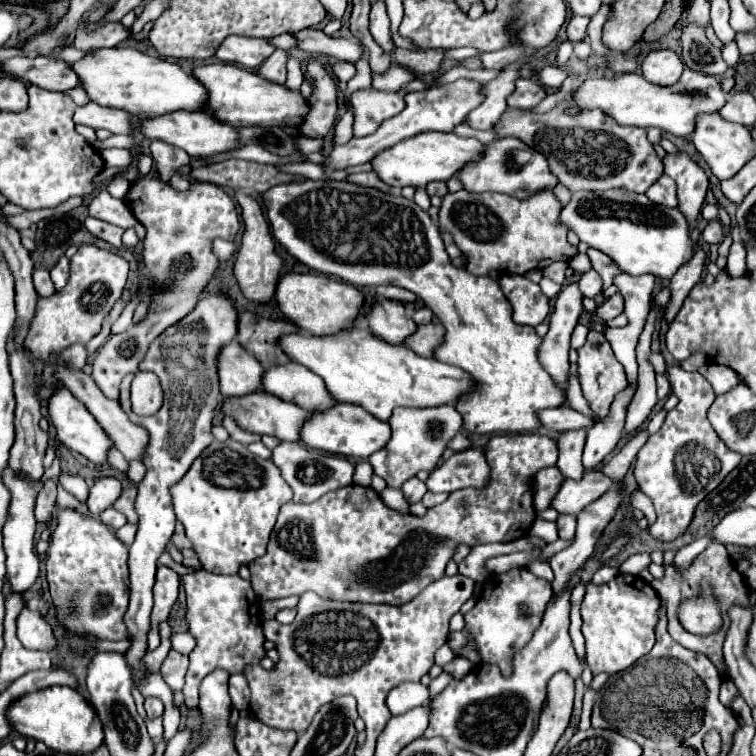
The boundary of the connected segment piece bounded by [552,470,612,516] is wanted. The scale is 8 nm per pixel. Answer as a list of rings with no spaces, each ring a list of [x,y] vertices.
[[[586,470],[582,480],[564,480],[554,494],[552,508],[560,514],[578,514],[586,504],[608,492],[612,480],[600,470]]]

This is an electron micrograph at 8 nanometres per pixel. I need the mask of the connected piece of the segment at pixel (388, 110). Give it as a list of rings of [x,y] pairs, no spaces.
[[[374,88],[358,90],[352,94],[354,136],[368,136],[376,128],[404,110],[404,98],[396,92],[380,92]]]

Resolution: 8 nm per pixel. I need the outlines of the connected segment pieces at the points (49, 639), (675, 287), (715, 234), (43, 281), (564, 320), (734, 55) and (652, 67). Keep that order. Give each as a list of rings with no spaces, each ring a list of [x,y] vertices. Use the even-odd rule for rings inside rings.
[[[28,606],[18,616],[18,640],[28,650],[52,650],[56,646],[52,628],[40,612],[32,612]]]
[[[700,244],[694,246],[694,256],[670,278],[670,290],[672,290],[672,302],[666,308],[666,320],[672,322],[672,318],[676,316],[676,312],[680,310],[684,298],[688,296],[688,292],[692,290],[692,286],[696,286],[702,278],[702,270],[704,270],[704,262],[706,262],[706,252]]]
[[[718,218],[718,220],[708,222],[708,226],[706,226],[704,232],[702,232],[702,238],[704,238],[708,244],[718,244],[718,242],[722,242],[722,240],[724,240],[724,224],[722,224],[722,220]]]
[[[42,268],[34,270],[34,286],[36,286],[36,292],[38,292],[40,298],[48,298],[48,296],[56,294],[56,288],[54,288],[54,284],[50,280],[48,270],[42,270]]]
[[[576,284],[564,286],[558,294],[554,312],[550,314],[550,328],[542,338],[538,348],[538,358],[542,368],[550,374],[556,388],[566,394],[566,380],[570,372],[568,352],[570,352],[570,334],[582,312],[582,294]]]
[[[734,40],[728,46],[722,48],[722,56],[724,56],[724,60],[726,60],[728,66],[736,66],[736,62],[740,58],[740,52],[738,52],[738,46],[734,44]]]
[[[658,48],[652,50],[644,60],[642,60],[642,74],[648,82],[658,84],[658,86],[670,86],[678,82],[684,66],[678,54],[670,48]]]

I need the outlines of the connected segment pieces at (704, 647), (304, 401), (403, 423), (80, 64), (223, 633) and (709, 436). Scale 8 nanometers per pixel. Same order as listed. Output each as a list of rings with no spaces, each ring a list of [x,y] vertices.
[[[668,602],[668,606],[666,606],[666,610],[668,610],[668,632],[670,632],[670,636],[678,644],[682,644],[684,648],[708,656],[712,660],[712,664],[718,668],[718,672],[724,674],[726,666],[724,666],[724,656],[722,656],[722,644],[724,644],[724,638],[726,638],[726,632],[728,632],[728,624],[724,624],[722,630],[716,632],[716,634],[710,634],[710,636],[694,636],[694,634],[686,632],[680,626],[680,622],[676,620],[676,612],[674,612],[674,606],[676,604],[678,602]]]
[[[296,362],[272,364],[266,376],[262,376],[262,388],[268,394],[298,404],[306,412],[326,410],[334,404],[322,378]]]
[[[442,404],[434,408],[396,408],[388,424],[392,428],[390,440],[384,448],[374,452],[368,462],[372,464],[374,472],[382,476],[388,486],[394,488],[400,488],[408,478],[416,476],[420,470],[432,472],[438,466],[448,442],[458,432],[462,432],[462,418],[458,416],[454,404]]]
[[[100,48],[90,50],[78,62],[70,64],[74,74],[80,80],[80,88],[88,98],[100,106],[110,106],[126,110],[136,118],[160,116],[174,110],[198,112],[204,106],[206,90],[204,86],[184,72],[178,64],[162,60],[158,56],[148,56],[136,48]]]
[[[196,570],[184,574],[182,584],[186,592],[188,632],[196,638],[196,646],[190,652],[190,668],[182,694],[188,708],[197,708],[202,678],[216,668],[222,668],[230,674],[242,674],[246,666],[260,664],[260,660],[266,656],[266,638],[262,632],[260,600],[248,580],[242,580],[238,574],[224,576],[206,570]]]
[[[678,366],[670,368],[672,392],[678,396],[676,408],[672,408],[662,428],[648,438],[636,456],[634,476],[640,490],[652,498],[658,520],[650,528],[652,538],[660,542],[672,542],[682,536],[698,508],[698,504],[714,490],[742,460],[742,456],[730,450],[710,426],[706,412],[714,402],[714,390],[700,372],[686,372]]]

